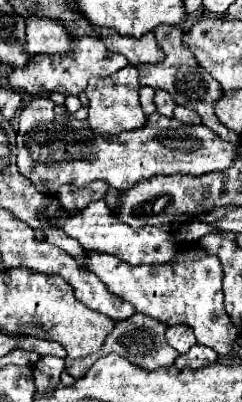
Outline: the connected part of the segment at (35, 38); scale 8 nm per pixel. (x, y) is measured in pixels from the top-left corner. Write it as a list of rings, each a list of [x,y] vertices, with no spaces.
[[[40,17],[26,19],[24,51],[32,55],[40,55],[40,53],[66,55],[70,49],[72,49],[72,37],[58,21],[40,19]]]

